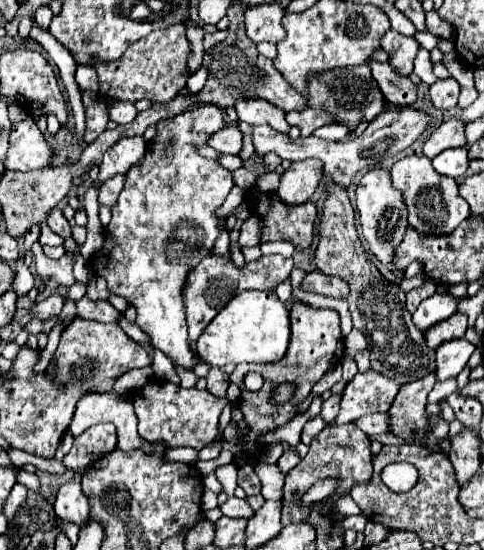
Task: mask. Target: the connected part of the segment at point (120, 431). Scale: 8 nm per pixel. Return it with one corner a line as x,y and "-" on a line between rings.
105,391
105,393
87,393
75,409
73,421
69,425
69,433
73,437
81,435
85,429
89,429
95,423
111,421
117,427
117,445
121,449
145,449
145,439
139,437
137,433
137,417
133,413
133,403
115,393
115,391

